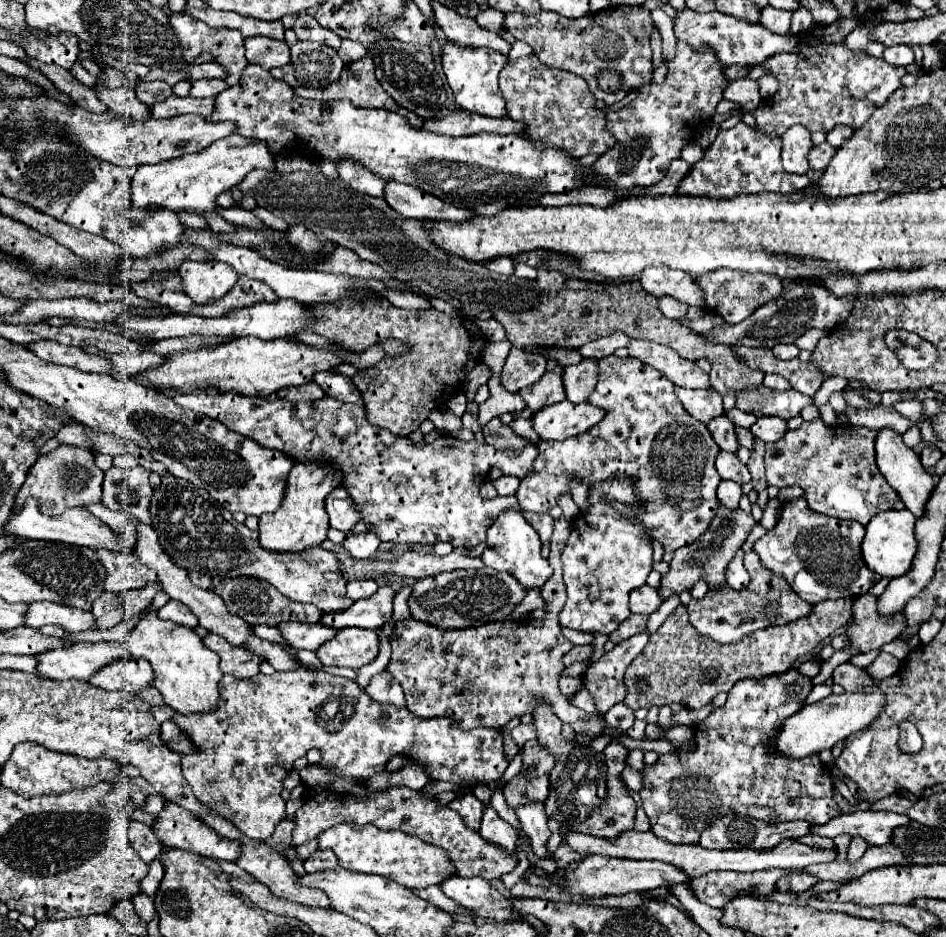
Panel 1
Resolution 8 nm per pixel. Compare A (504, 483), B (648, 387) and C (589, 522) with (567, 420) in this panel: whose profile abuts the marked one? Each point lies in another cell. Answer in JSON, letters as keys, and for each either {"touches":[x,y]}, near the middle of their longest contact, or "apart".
{"A":"apart","B":{"touches":[585,430]},"C":"apart"}

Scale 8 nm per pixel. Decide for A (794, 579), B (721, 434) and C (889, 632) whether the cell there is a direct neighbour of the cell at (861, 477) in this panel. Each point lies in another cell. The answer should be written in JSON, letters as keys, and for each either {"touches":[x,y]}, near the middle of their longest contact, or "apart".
{"A":{"touches":[830,516]},"B":"apart","C":"apart"}

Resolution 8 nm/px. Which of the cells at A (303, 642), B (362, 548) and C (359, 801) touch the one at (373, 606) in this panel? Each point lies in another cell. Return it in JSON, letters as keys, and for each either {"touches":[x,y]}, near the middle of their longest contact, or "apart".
{"A":{"touches":[328,626]},"B":"apart","C":"apart"}

